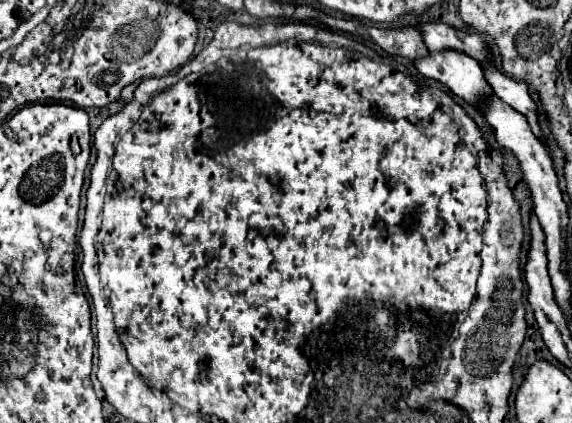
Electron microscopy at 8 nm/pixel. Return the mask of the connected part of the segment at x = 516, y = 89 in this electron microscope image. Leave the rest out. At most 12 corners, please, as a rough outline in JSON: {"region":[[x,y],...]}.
{"region":[[496,62],[484,78],[498,98],[528,118],[532,132],[548,144],[538,126],[538,108],[528,84],[502,74]]}

